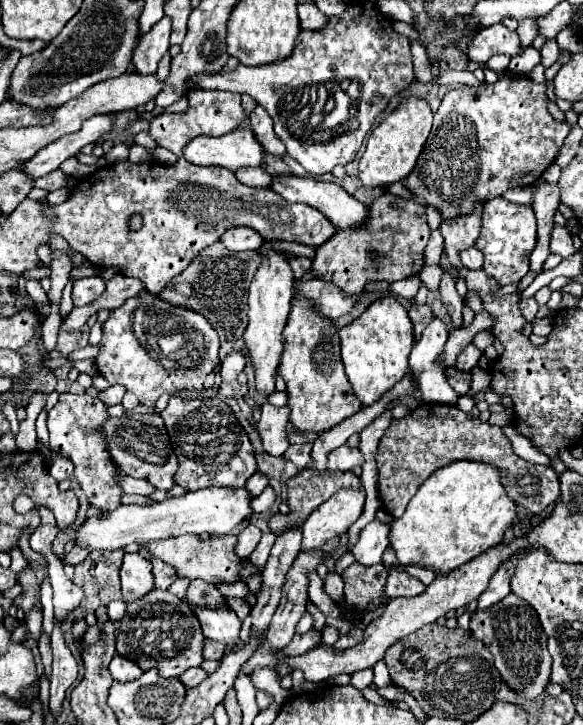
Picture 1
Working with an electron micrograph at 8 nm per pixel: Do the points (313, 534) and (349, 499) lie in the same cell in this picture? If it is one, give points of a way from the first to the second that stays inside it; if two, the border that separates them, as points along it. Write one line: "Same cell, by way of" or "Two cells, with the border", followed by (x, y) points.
Same cell, by way of (313, 529), (340, 514)

